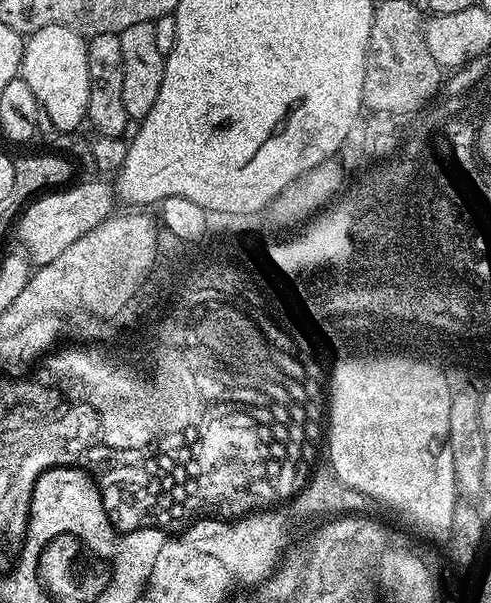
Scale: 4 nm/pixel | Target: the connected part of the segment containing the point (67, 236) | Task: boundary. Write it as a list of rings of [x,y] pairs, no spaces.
[[[107,180],[99,181],[103,182],[76,181],[66,188],[44,193],[22,211],[24,214],[19,218],[19,238],[23,241],[22,249],[36,267],[49,264],[64,252],[69,244],[76,243],[81,236],[93,232],[99,224],[112,217],[115,210],[113,208],[117,206],[112,183]]]

